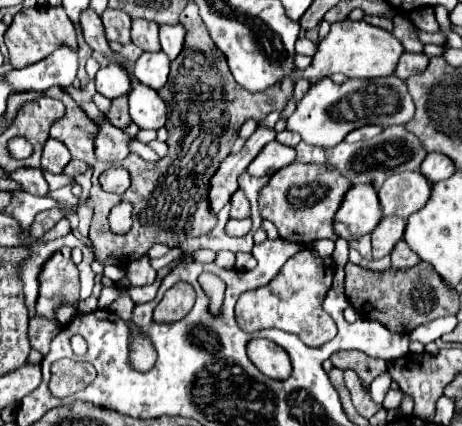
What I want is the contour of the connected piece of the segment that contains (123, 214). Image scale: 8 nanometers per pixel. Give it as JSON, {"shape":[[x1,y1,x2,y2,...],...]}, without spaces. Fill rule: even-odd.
{"shape":[[118,203,112,207,110,215,108,215,108,221,110,221,110,229,118,235,124,235,132,229,132,203]]}

